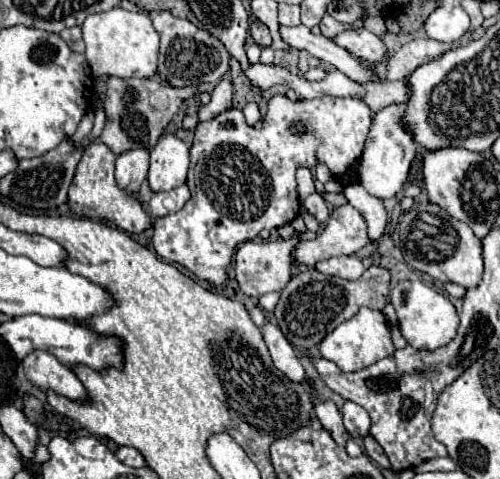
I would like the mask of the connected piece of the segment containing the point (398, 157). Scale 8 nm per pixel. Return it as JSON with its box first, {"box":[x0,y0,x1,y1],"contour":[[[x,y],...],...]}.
{"box":[359,103,415,199],"contour":[[[393,103],[389,107],[385,107],[381,113],[373,115],[373,123],[369,129],[369,137],[367,137],[367,145],[363,151],[363,161],[361,161],[361,177],[359,181],[365,183],[365,189],[371,195],[379,195],[379,199],[389,199],[395,197],[409,175],[409,167],[411,161],[415,157],[415,141],[413,137],[405,131],[405,127],[399,123],[401,113],[405,111],[403,103]]]}

